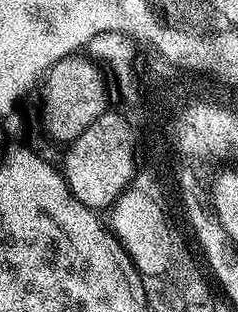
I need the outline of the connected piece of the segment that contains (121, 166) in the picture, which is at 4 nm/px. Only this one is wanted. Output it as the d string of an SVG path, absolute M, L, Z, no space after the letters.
M106 111L83 135L68 142L65 153L63 172L69 189L88 209L94 211L108 210L118 197L129 187L134 177L133 129L113 111Z

